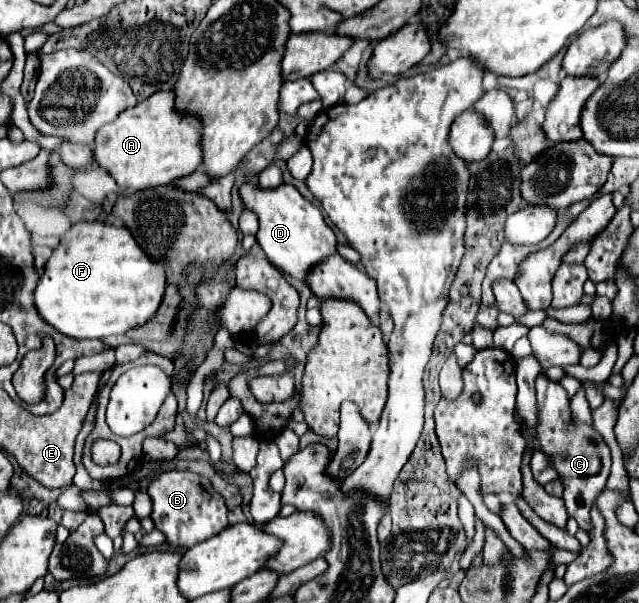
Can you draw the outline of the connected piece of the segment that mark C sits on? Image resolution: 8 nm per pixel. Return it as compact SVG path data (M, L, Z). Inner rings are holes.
M539 373L535 387L537 387L537 407L539 407L539 437L537 437L539 449L549 455L555 469L559 471L559 479L565 487L563 499L567 505L567 513L577 519L579 527L589 531L591 505L597 499L601 487L605 487L605 479L609 477L611 469L609 447L593 427L573 425L569 397L557 381L547 379L545 373Z

